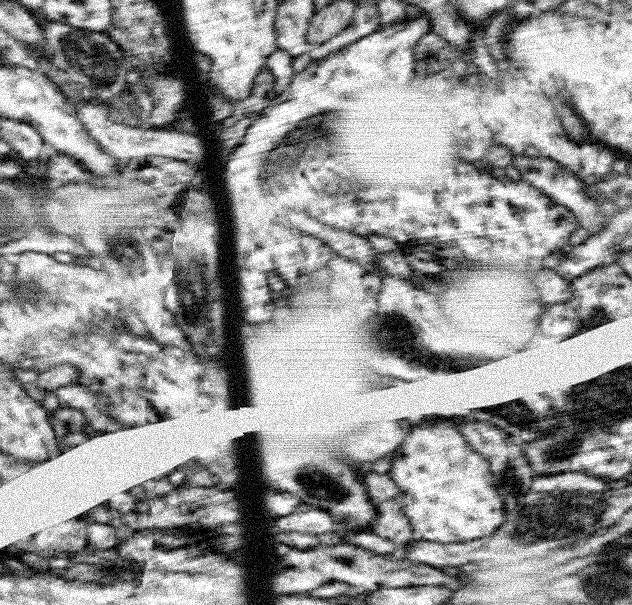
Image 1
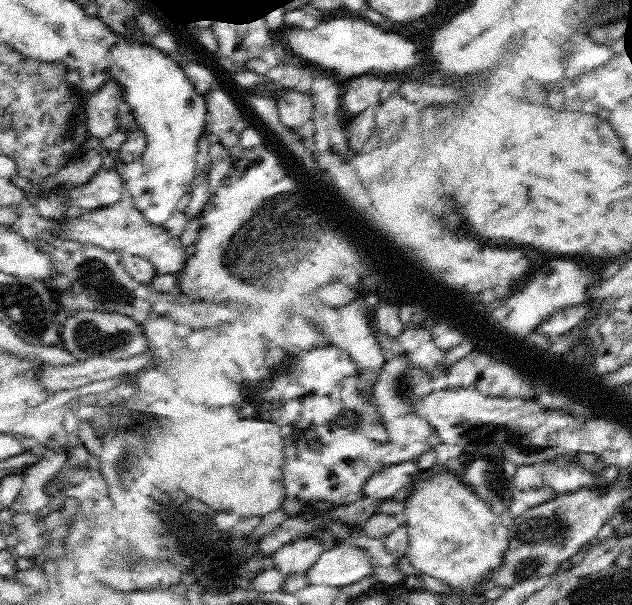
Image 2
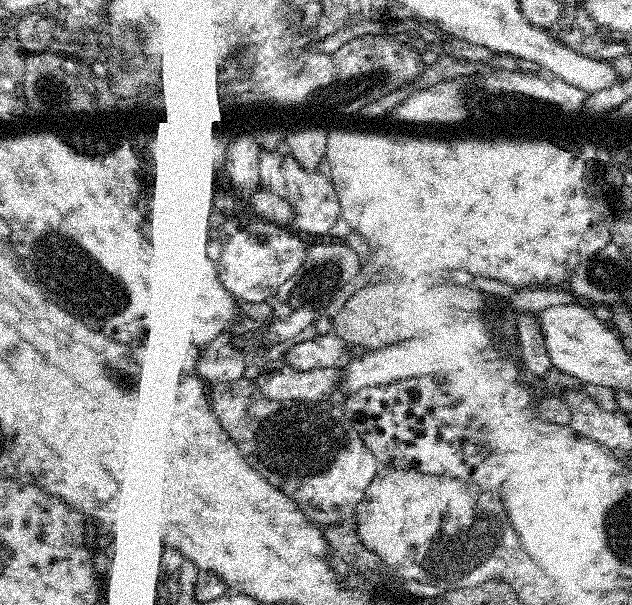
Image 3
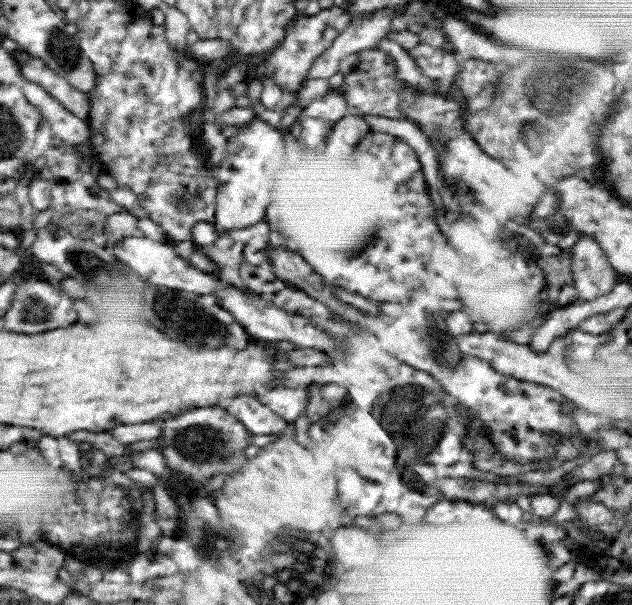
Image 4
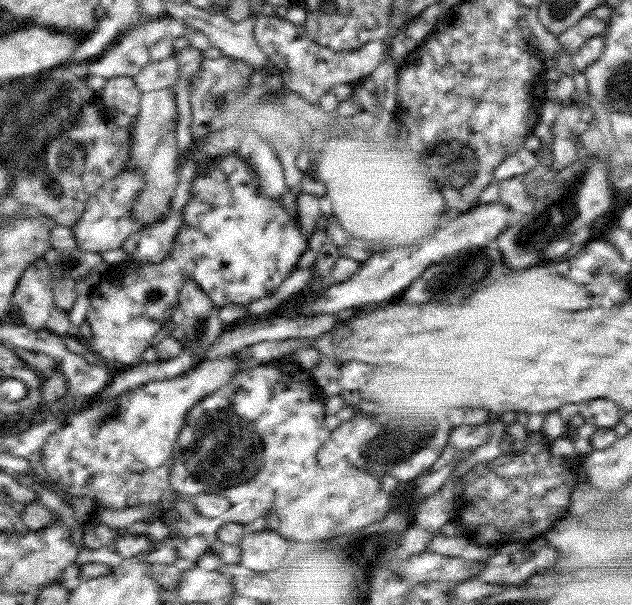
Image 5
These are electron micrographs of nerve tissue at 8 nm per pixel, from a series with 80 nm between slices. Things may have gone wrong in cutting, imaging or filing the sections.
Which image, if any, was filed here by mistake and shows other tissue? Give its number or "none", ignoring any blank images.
3

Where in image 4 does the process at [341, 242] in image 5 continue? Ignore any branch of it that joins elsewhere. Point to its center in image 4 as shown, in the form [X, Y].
[263, 279]

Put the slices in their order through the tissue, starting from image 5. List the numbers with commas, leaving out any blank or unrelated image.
5, 4, 2, 1

